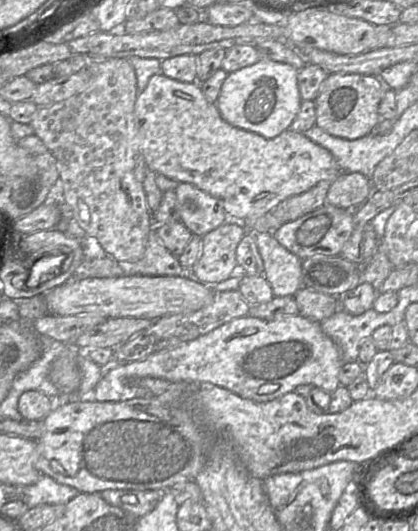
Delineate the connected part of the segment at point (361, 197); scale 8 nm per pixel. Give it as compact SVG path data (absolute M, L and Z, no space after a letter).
M359 172L340 173L332 182L326 203L336 207L357 210L369 199L369 180Z

